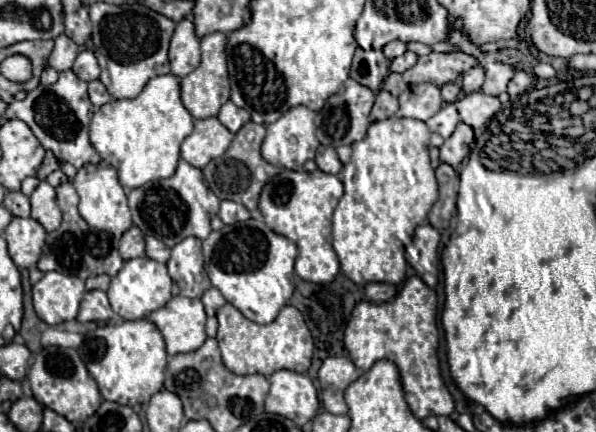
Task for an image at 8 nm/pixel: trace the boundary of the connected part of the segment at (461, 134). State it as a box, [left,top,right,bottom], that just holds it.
[439,126,473,168]

